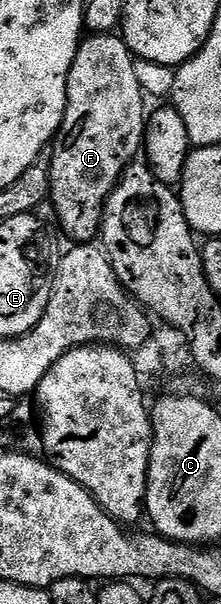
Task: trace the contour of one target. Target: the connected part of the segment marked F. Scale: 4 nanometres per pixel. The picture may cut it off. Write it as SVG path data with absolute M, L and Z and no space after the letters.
M88 35L81 40L80 49L70 67L64 121L50 149L50 205L56 208L60 229L72 243L92 243L101 236L104 205L120 184L120 176L141 156L144 148L146 94L140 90L136 63L137 58L132 56L123 36Z

